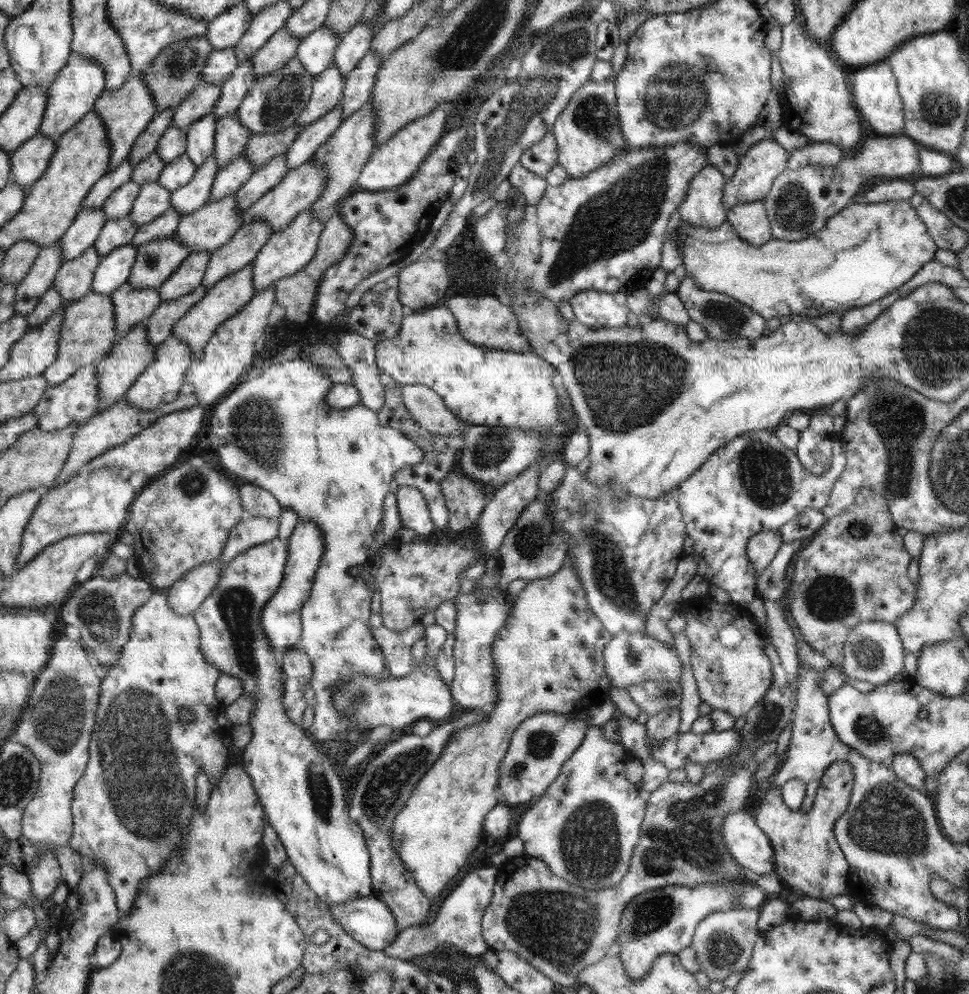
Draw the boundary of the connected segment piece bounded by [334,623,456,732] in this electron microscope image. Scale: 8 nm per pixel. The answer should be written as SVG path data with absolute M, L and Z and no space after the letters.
M438 623L432 624L424 628L426 655L424 661L410 675L404 677L386 676L384 679L375 680L365 675L359 675L356 679L349 681L346 685L338 688L334 692L335 704L341 712L345 712L345 718L350 720L350 729L356 729L363 732L366 728L376 728L380 725L390 725L392 728L402 729L405 726L419 719L432 721L441 721L450 717L456 702L452 697L452 691L437 670L435 659L441 654L443 645L448 639L448 632Z

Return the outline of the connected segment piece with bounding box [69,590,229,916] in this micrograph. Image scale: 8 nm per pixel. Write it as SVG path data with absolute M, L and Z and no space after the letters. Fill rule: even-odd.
M160 590L152 593L150 595L150 598L146 601L146 604L143 604L140 606L140 608L136 609L136 612L134 612L132 616L132 628L129 634L129 640L124 644L120 657L118 658L116 664L110 665L108 674L106 674L106 677L101 680L101 691L99 696L99 706L96 712L96 724L94 724L94 730L92 735L90 735L90 742L89 742L89 758L88 758L88 764L86 764L85 772L82 778L78 780L78 783L76 784L76 787L74 788L74 799L72 800L72 818L73 818L73 828L72 828L72 840L70 841L69 846L72 848L72 850L75 850L77 853L80 853L83 858L85 858L86 861L92 860L92 862L96 862L96 864L100 864L102 868L104 868L104 872L106 872L106 876L108 876L108 884L112 886L112 890L114 890L116 904L118 907L118 910L120 912L120 916L123 916L130 907L132 907L132 903L134 903L134 899L136 899L136 893L138 893L138 885L140 884L140 881L142 879L145 879L146 877L156 873L156 870L166 862L166 856L170 856L172 852L174 852L174 848L176 846L180 846L180 842L182 842L182 830L186 828L186 826L190 825L190 818L192 818L192 814L194 814L194 811L196 810L196 776L198 775L198 771L202 768L204 771L206 771L210 783L213 787L216 787L216 785L221 781L222 776L225 773L225 770L227 769L227 766L229 765L229 760L227 757L227 748L224 746L224 737L228 736L228 730L226 728L222 728L218 724L217 717L222 710L222 707L219 706L219 702L216 699L216 690L214 687L216 686L217 680L220 678L220 676L223 674L221 670L218 668L215 668L211 662L208 662L207 659L204 657L204 654L202 654L201 650L201 641L200 641L200 629L198 629L198 625L196 624L196 621L194 620L193 613L190 613L188 615L180 615L170 607L170 603L168 603L168 597L166 597L166 590ZM182 708L192 708L195 711L195 720L194 722L190 722L190 724L184 724L184 722L180 722L179 720L179 711Z

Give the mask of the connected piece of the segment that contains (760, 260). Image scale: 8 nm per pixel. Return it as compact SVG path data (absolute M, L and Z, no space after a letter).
M909 200L852 203L828 219L825 225L826 250L823 230L800 241L771 239L760 246L737 236L736 230L727 221L711 230L674 221L670 232L673 232L673 240L680 244L685 276L692 278L698 288L730 296L766 320L789 314L819 317L830 311L844 312L884 299L900 289L924 264L934 260L934 254L939 249Z

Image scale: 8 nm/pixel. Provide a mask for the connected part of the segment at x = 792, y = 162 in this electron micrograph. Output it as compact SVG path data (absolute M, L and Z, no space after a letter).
M810 142L790 152L787 169L796 171L805 166L836 169L846 154L828 142Z

